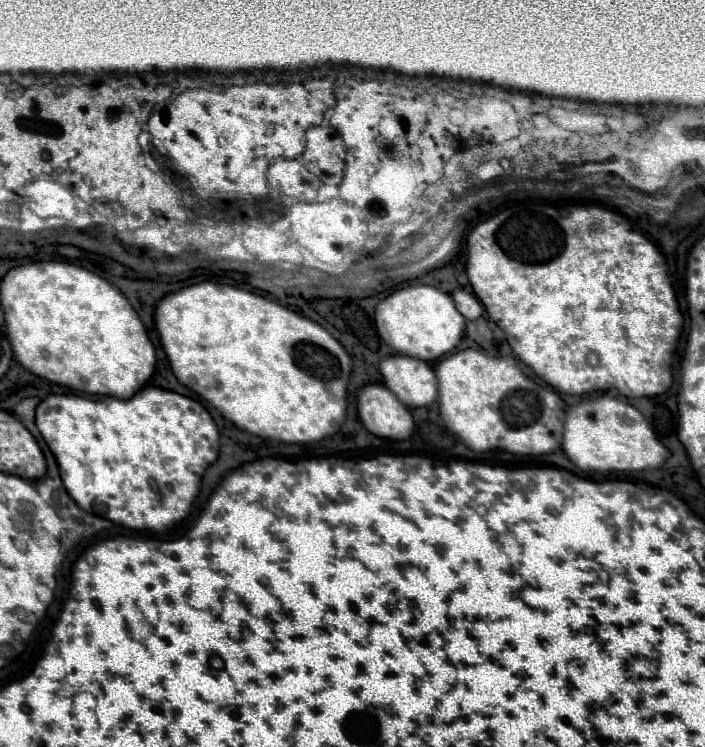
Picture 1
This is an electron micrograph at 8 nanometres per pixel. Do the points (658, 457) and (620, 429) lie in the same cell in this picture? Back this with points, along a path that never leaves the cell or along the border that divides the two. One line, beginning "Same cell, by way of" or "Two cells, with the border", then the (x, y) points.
Same cell, by way of (646, 440)

